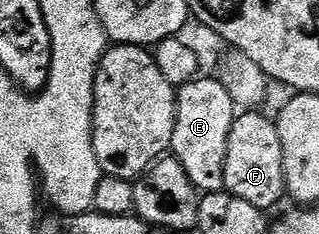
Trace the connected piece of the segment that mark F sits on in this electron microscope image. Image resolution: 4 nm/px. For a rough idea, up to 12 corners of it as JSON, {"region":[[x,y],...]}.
{"region":[[242,112],[228,132],[225,193],[270,212],[284,198],[277,125]]}

